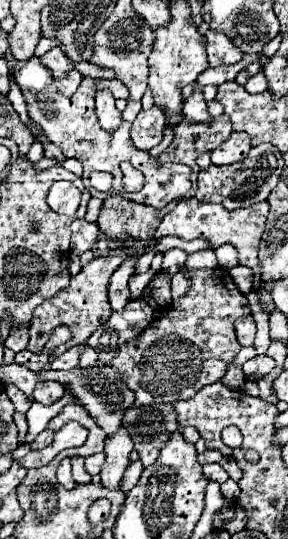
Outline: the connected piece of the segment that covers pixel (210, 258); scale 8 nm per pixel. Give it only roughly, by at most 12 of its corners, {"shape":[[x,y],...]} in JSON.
{"shape":[[198,251],[186,259],[186,269],[220,267],[214,251]]}

